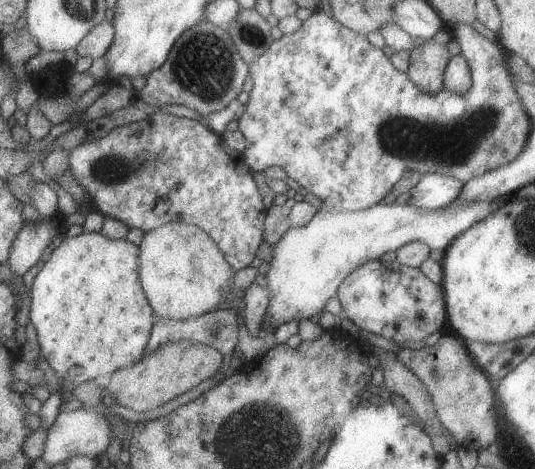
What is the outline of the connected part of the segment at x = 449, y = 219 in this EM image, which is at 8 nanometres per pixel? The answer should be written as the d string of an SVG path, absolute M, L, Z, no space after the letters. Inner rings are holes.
M509 194L499 199L486 199L486 201L472 201L472 203L468 203L468 205L462 205L462 207L452 207L452 209L448 209L447 206L440 207L439 209L420 209L420 207L414 207L414 205L410 205L410 203L390 203L388 205L378 203L375 207L366 209L366 210L357 210L357 211L344 211L344 210L332 210L332 211L324 211L320 209L317 217L314 217L314 220L311 223L308 223L306 227L293 227L289 228L288 231L281 237L281 239L273 246L273 258L270 262L270 269L267 272L268 279L268 288L269 288L269 306L267 307L267 313L263 317L263 321L260 327L260 335L264 336L266 333L268 335L274 334L276 329L280 327L280 325L284 325L284 323L290 323L290 321L297 321L298 323L302 320L309 320L314 315L318 315L318 313L324 312L326 309L326 303L332 299L332 297L338 297L338 291L340 290L340 285L354 272L357 271L360 267L367 265L368 263L379 259L379 257L389 251L396 252L400 247L408 243L414 243L416 241L420 241L420 243L425 243L426 247L429 250L441 250L445 251L449 244L456 239L460 233L463 233L468 227L471 227L474 223L478 223L482 219L491 215L496 208L499 208L505 201L514 196L514 194Z

